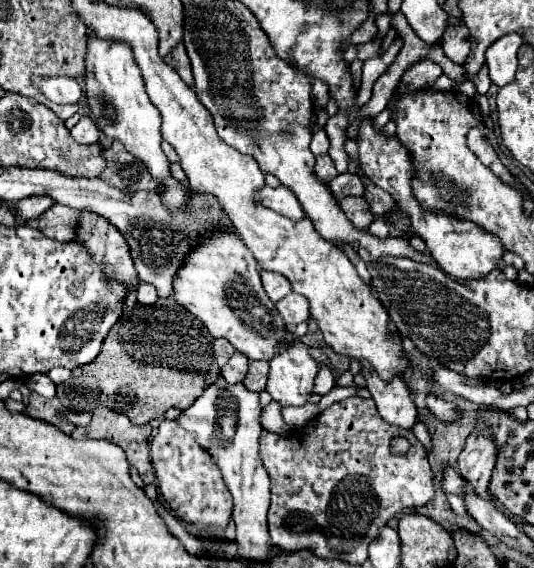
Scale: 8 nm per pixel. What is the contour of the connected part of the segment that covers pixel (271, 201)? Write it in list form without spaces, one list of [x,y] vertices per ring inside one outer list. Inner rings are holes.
[[[266,185],[266,187],[258,193],[258,201],[260,201],[264,207],[270,207],[270,209],[274,209],[276,213],[280,213],[280,215],[284,215],[284,217],[288,217],[288,219],[292,219],[292,221],[300,221],[300,219],[306,217],[306,213],[302,211],[296,195],[294,195],[290,189],[282,187],[282,185],[276,187],[276,189],[272,189],[272,187]]]

